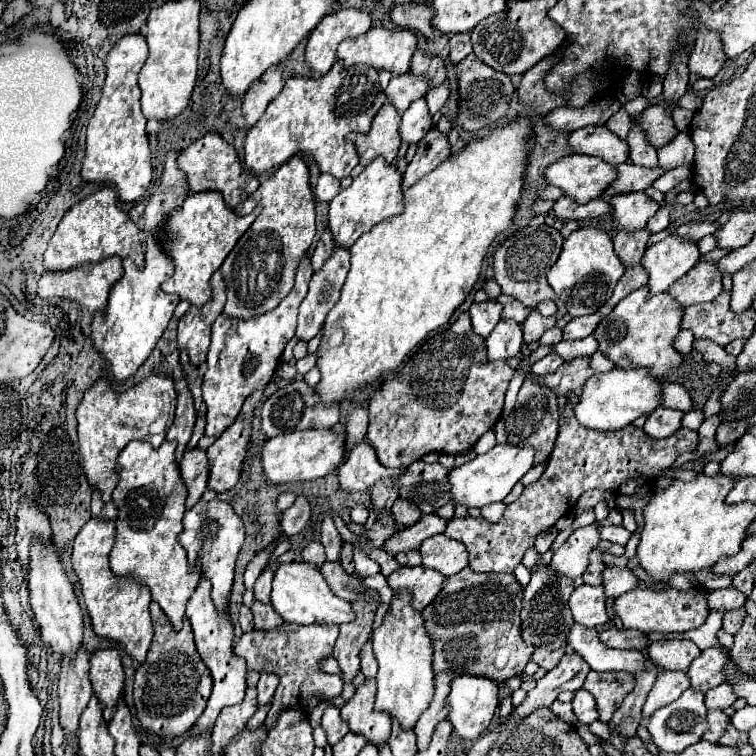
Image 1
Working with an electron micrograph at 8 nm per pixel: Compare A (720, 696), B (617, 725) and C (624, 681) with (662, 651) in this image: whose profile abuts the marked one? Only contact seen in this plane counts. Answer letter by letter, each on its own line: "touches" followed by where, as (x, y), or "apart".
A: apart
B: touches (654, 664)
C: apart

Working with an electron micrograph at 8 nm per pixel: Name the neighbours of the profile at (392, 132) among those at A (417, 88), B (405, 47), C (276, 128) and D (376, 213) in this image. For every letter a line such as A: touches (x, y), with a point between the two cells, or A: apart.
A: touches (394, 107)
B: apart
C: touches (362, 133)
D: touches (381, 158)

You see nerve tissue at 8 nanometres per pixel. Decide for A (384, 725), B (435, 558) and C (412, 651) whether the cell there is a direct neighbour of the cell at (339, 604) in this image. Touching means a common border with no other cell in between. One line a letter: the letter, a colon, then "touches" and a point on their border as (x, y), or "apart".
A: apart
B: apart
C: apart

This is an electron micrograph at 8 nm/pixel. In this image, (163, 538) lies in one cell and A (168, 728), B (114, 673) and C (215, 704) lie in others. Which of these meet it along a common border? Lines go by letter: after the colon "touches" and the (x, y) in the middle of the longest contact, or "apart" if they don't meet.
A: touches (168, 618)
B: apart
C: touches (190, 597)

